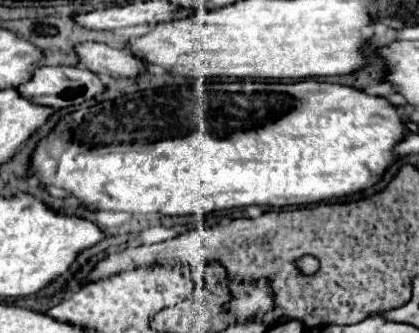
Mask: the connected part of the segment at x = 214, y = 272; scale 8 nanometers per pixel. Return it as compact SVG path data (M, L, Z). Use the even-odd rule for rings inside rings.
M211 264L211 266L207 266L205 278L207 278L207 282L209 282L209 284L223 282L223 280L225 280L225 276L227 276L227 272L225 272L225 268L223 268L223 266L219 266L219 264Z

